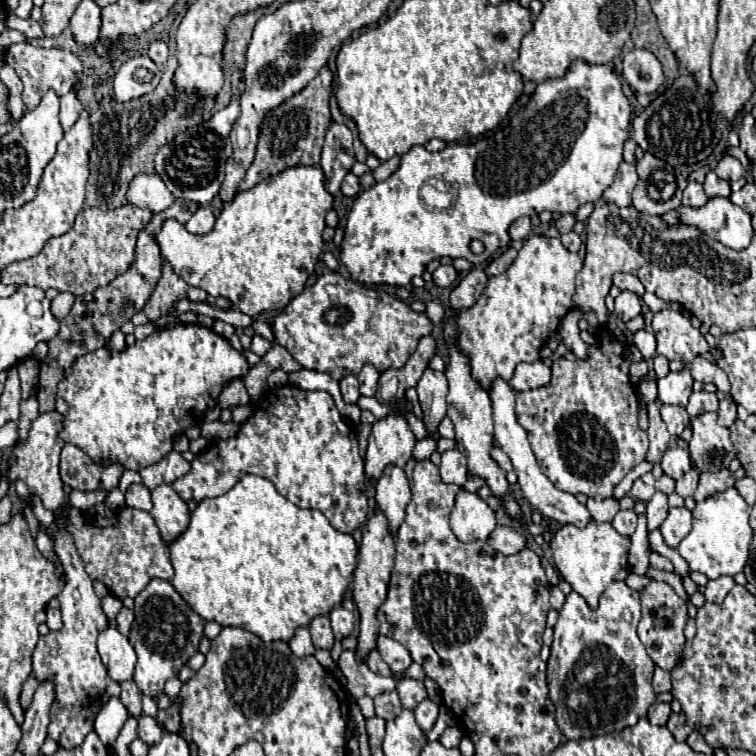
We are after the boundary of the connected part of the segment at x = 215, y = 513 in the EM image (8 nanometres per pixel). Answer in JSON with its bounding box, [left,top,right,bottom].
[168,474,358,642]

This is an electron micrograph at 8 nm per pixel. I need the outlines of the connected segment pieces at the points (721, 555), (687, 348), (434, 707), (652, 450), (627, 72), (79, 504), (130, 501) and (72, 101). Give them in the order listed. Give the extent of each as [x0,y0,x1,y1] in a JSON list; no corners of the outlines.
[[678,488,752,578],[652,310,710,362],[414,700,438,730],[646,400,670,464],[622,48,664,94],[70,488,108,510],[124,484,152,512],[60,90,82,132]]

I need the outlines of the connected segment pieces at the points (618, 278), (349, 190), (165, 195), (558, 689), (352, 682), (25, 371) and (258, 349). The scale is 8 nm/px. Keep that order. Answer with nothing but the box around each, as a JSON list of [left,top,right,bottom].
[[614,272,644,296],[342,172,360,196],[128,174,174,212],[546,580,656,738],[338,650,396,698],[18,358,38,398],[250,334,272,356]]

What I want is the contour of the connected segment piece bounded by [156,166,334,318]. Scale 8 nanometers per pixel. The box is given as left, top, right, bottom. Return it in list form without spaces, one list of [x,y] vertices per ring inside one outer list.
[[[320,166],[286,168],[280,174],[262,180],[254,188],[240,192],[234,202],[222,208],[212,232],[204,236],[194,236],[186,232],[186,228],[176,220],[166,220],[156,236],[162,256],[190,286],[198,286],[214,298],[224,296],[232,300],[234,308],[252,318],[260,312],[284,308],[294,296],[302,292],[308,276],[314,272],[316,262],[322,256],[322,230],[326,228],[324,218],[334,206],[334,196],[326,190],[324,180],[326,178]]]

